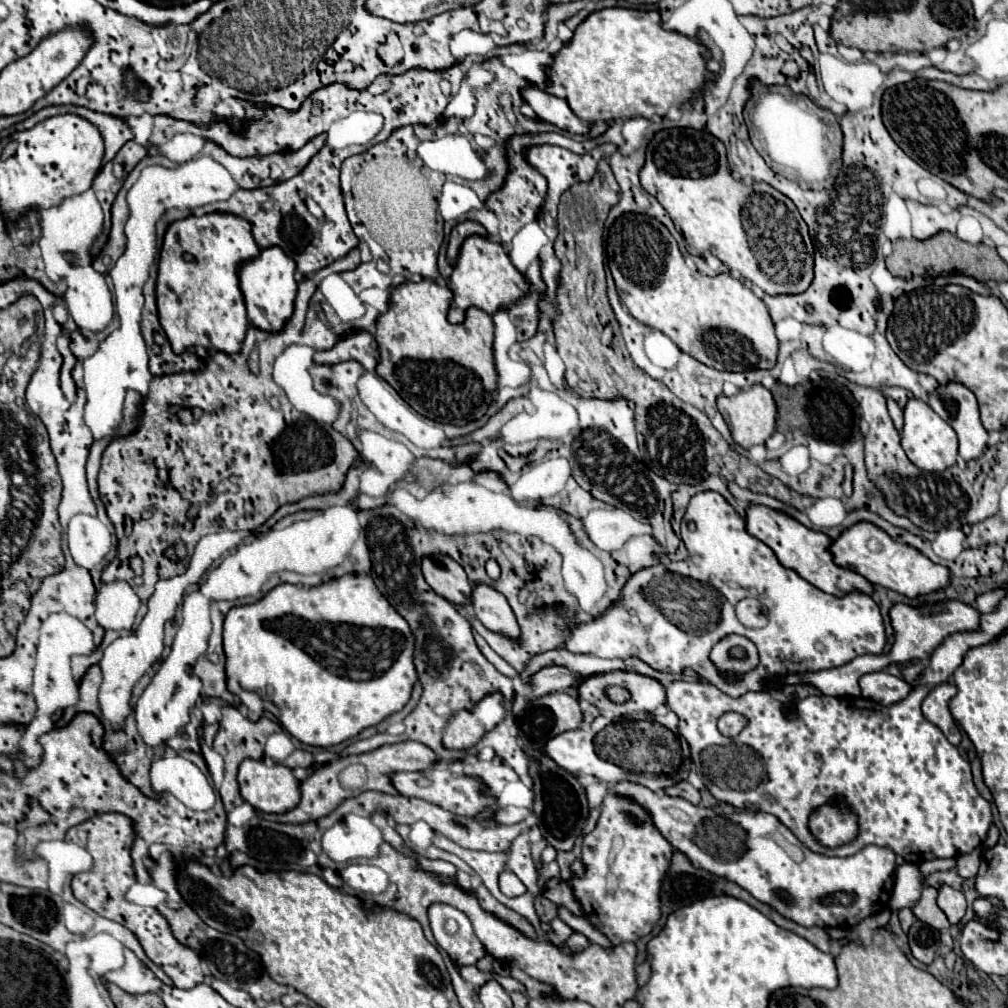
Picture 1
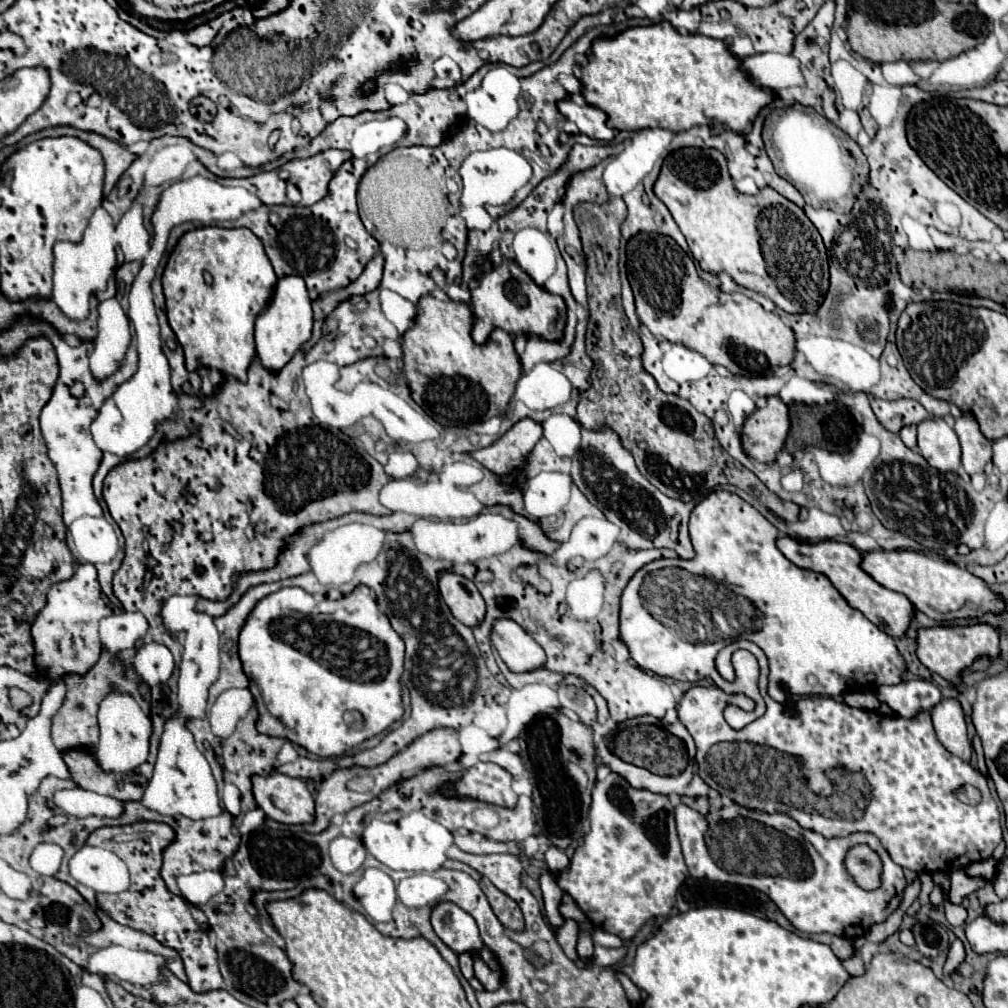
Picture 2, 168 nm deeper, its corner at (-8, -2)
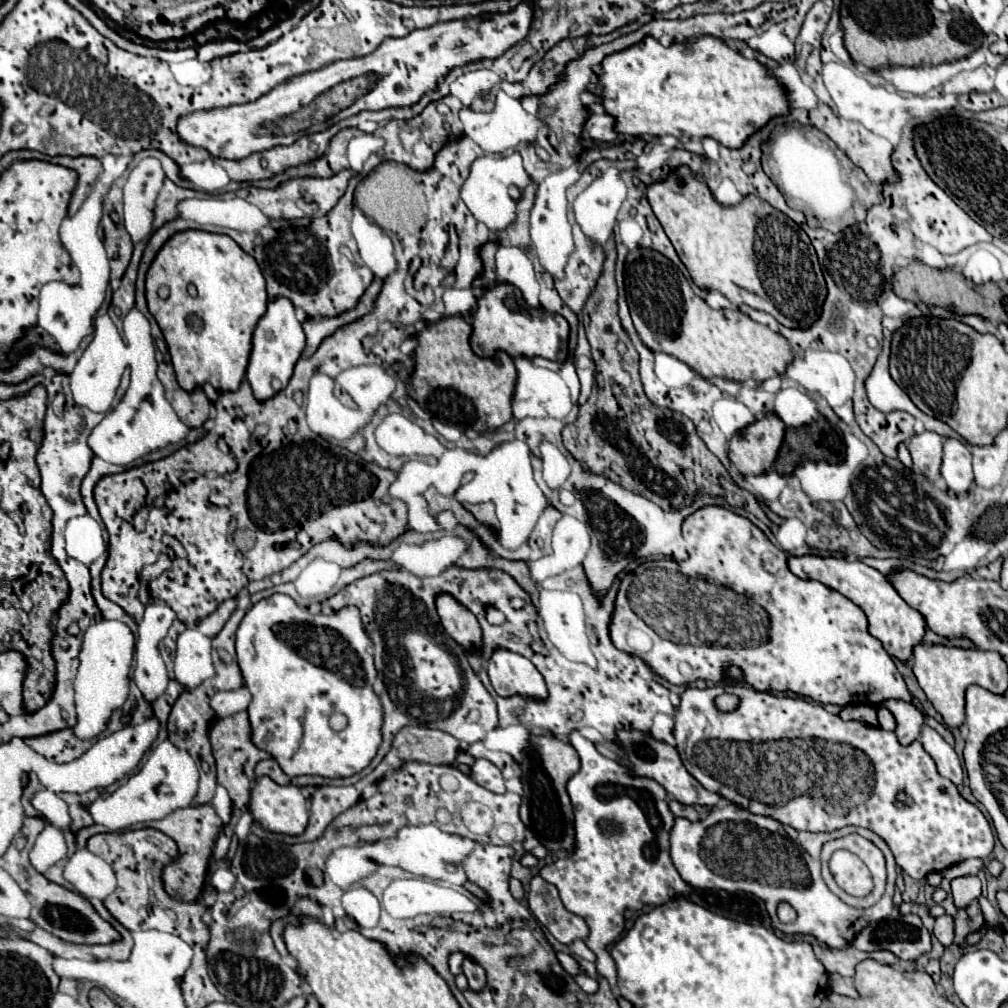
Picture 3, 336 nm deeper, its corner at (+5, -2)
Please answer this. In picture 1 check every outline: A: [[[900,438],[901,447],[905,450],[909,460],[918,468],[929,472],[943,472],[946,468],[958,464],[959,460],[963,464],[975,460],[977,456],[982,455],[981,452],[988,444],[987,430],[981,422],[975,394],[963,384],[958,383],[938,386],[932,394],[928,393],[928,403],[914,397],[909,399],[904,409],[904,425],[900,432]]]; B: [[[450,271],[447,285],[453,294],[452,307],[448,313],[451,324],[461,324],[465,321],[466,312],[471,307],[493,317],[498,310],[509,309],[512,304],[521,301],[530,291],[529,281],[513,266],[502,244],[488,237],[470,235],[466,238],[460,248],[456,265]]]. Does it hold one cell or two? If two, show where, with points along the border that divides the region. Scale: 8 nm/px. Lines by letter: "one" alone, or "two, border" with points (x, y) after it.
A: two, border (928, 402), (928, 405), (956, 434), (957, 456), (959, 459)
B: one

